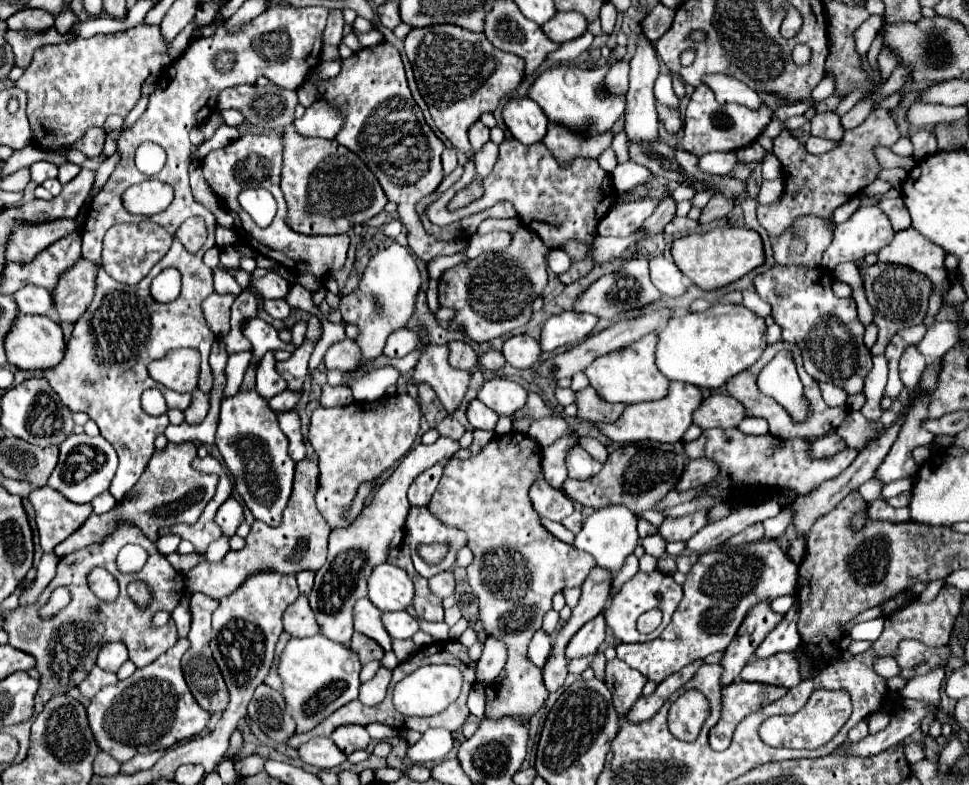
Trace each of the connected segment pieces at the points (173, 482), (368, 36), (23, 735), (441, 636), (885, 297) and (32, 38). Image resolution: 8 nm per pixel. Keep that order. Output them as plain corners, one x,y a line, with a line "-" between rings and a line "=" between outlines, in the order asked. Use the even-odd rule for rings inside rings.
168,443
164,451
154,453
146,471
138,479
138,483
124,495
122,501
118,501
110,511
96,515
92,513
86,523
74,531
68,539
64,539
60,545
56,545
54,553
58,557
64,557
68,553
80,551
88,547
90,543
102,543
108,535
114,533
116,523
128,523
138,529
150,539
158,539
158,529
166,525
178,525
178,523
196,523
202,515
206,503
212,499
218,483
218,475
200,473
192,467
192,461
196,459
196,445
194,443
=
352,29
352,30
357,35
357,38
362,48
374,46
384,40
384,36
378,30
372,30
368,33
361,33
356,29
=
20,723
20,725
10,725
10,727
4,727
2,731
14,735
18,741
20,741
20,753
16,757
14,763
20,763
26,753
28,753
28,741
30,741
30,723
=
413,606
406,609
419,623
420,630
430,634
435,642
447,641
449,639
450,627
445,622
430,623
420,619
=
876,263
876,265
864,265
862,271
862,281
866,289
866,299
870,307
874,309
874,323
878,327
878,341
872,347
872,355
884,353
888,341
896,331
902,327
912,327
924,321
926,311
928,311
928,295
932,281
926,279
922,273
914,271
912,267
906,265
896,265
896,263
=
54,27
48,29
42,35
26,35
26,33
16,33
16,31
6,31
4,37
14,49
18,67
28,67
30,61
32,61
34,51
40,45
44,45
44,43
62,43
62,41
72,41
74,39
72,35
58,35

